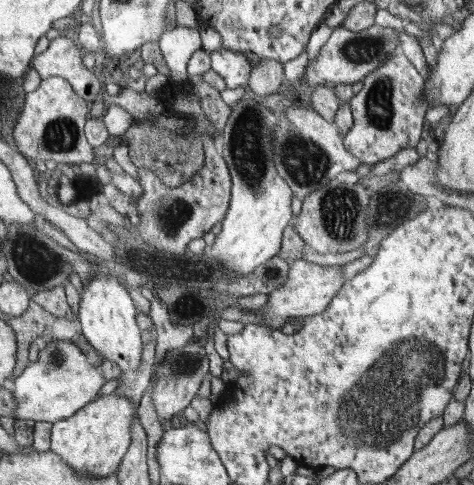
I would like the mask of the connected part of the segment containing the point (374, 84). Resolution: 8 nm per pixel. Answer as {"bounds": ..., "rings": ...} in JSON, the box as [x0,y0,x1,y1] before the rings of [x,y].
{"bounds":[344,50,429,165],"rings":[[[401,50],[369,73],[362,90],[350,100],[354,124],[344,134],[349,153],[366,165],[373,165],[391,159],[404,148],[416,148],[425,117],[429,117],[425,81]]]}

